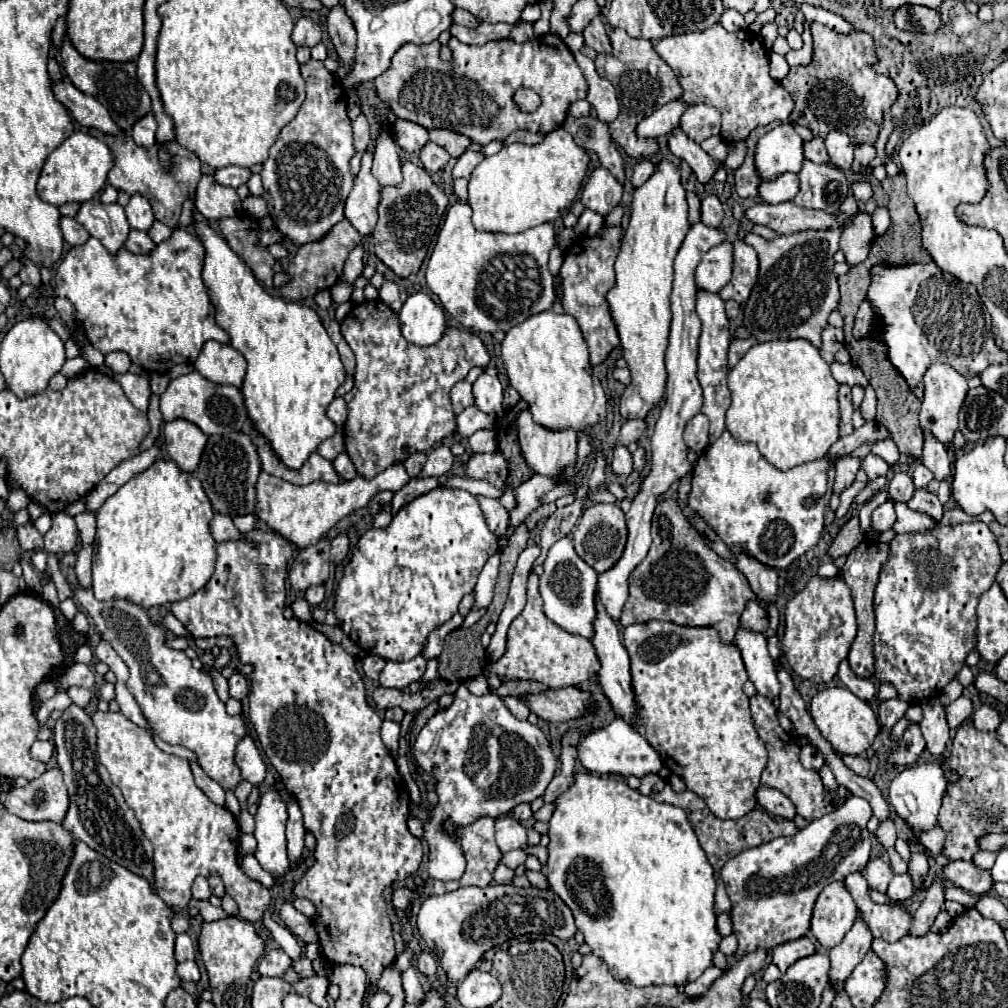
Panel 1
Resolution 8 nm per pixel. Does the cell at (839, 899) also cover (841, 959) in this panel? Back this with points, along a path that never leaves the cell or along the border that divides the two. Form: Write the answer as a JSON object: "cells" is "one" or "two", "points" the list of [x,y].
{"cells":"two","points":[[829,951],[842,942],[844,936],[852,929],[858,914]]}

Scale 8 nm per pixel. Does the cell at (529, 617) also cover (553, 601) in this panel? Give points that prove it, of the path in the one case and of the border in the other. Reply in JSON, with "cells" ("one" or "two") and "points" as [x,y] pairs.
{"cells":"two","points":[[539,577],[539,589],[543,598],[546,616],[553,620],[553,623],[564,628],[564,630],[592,641]]}

